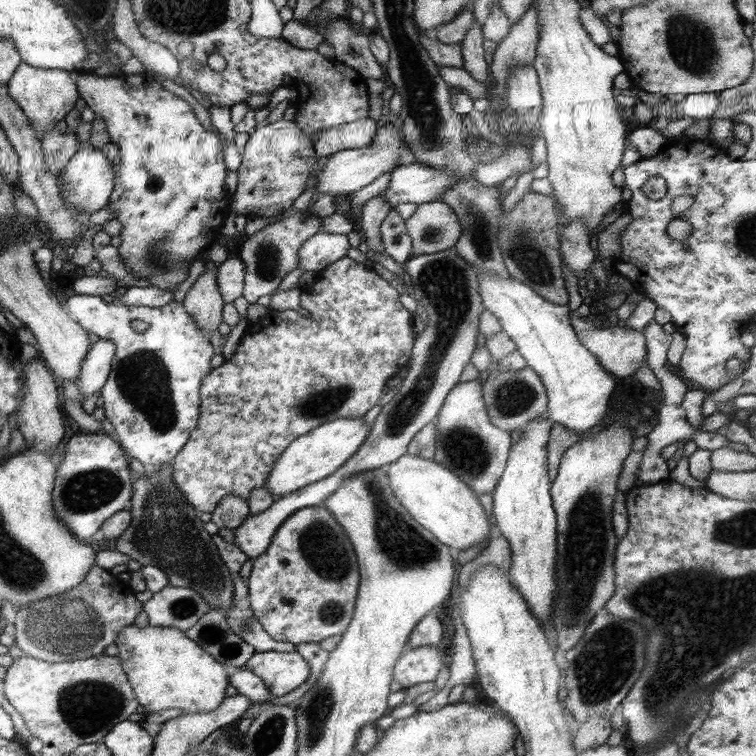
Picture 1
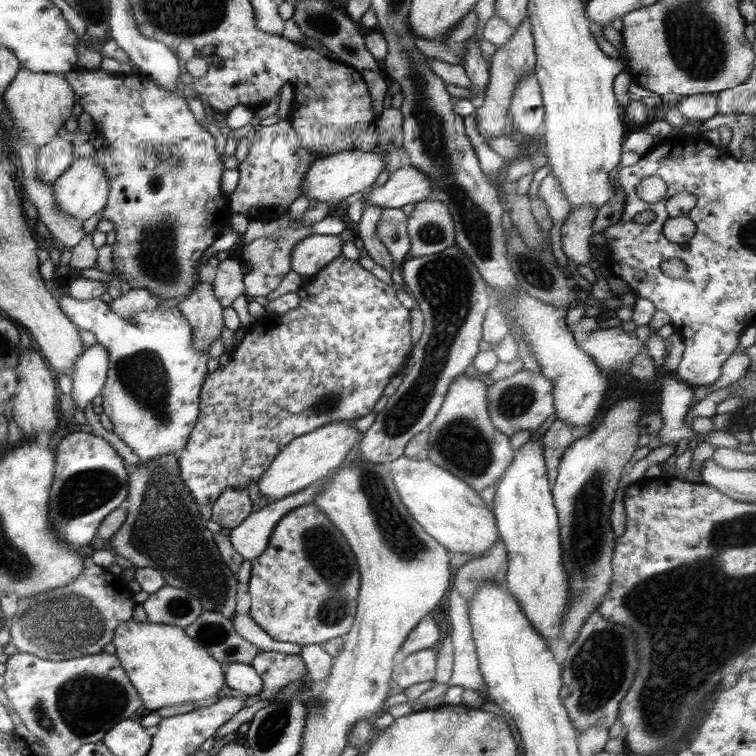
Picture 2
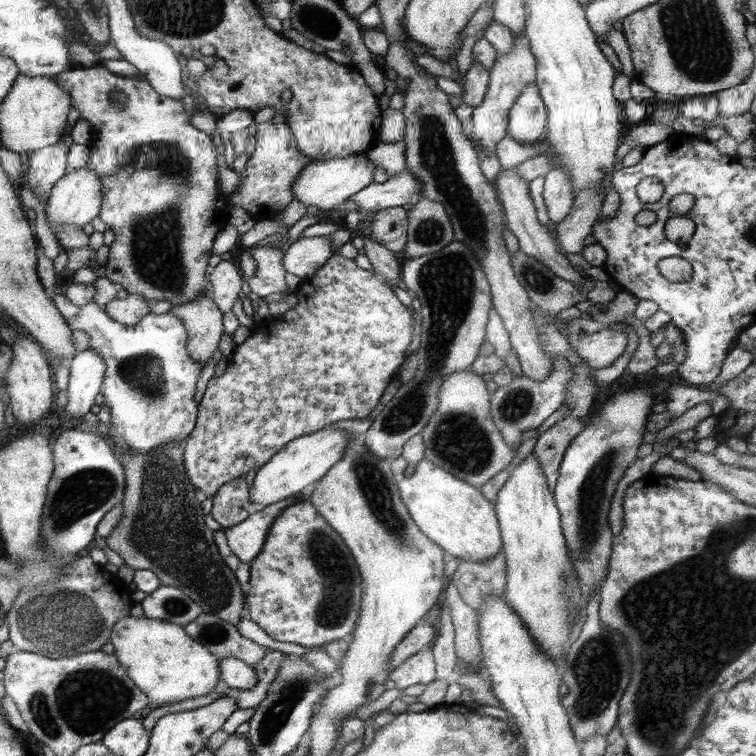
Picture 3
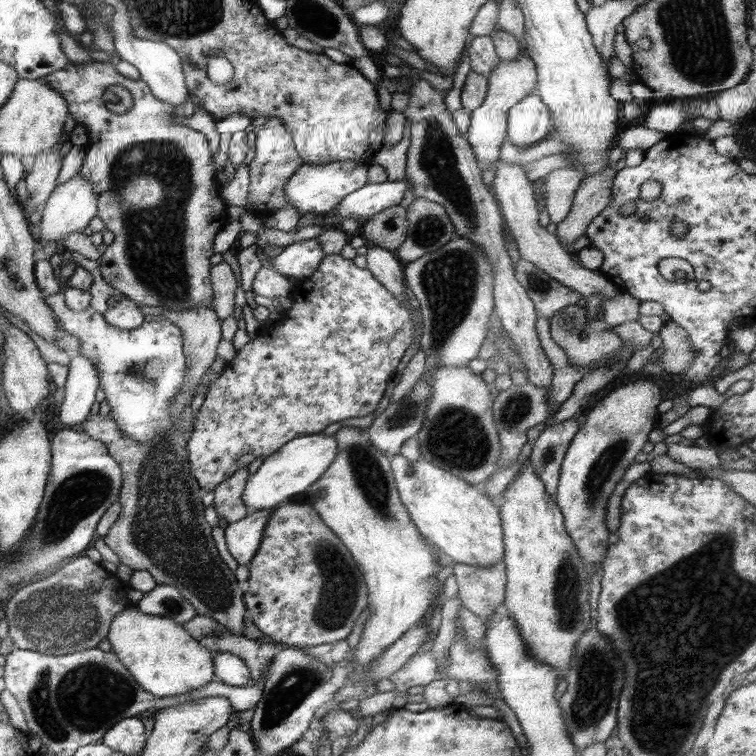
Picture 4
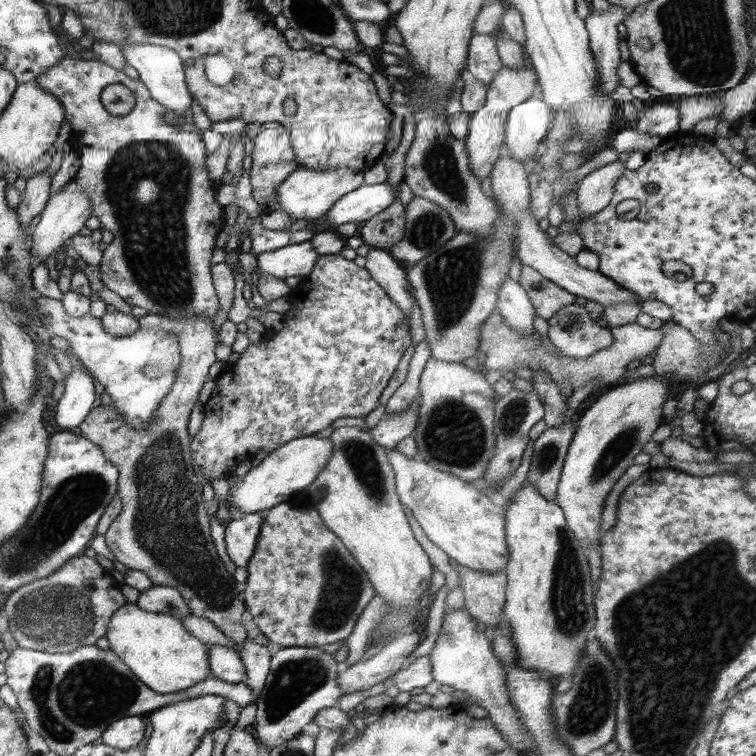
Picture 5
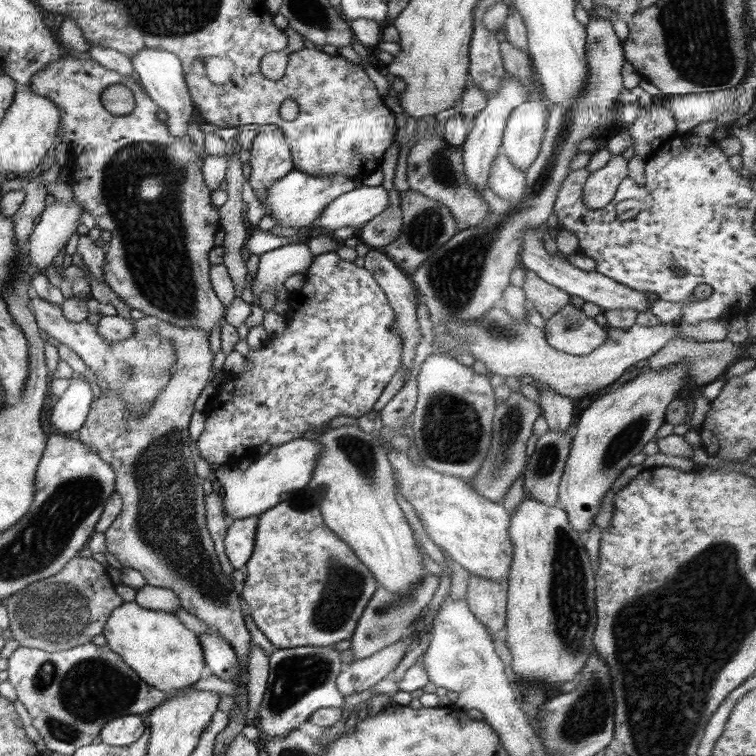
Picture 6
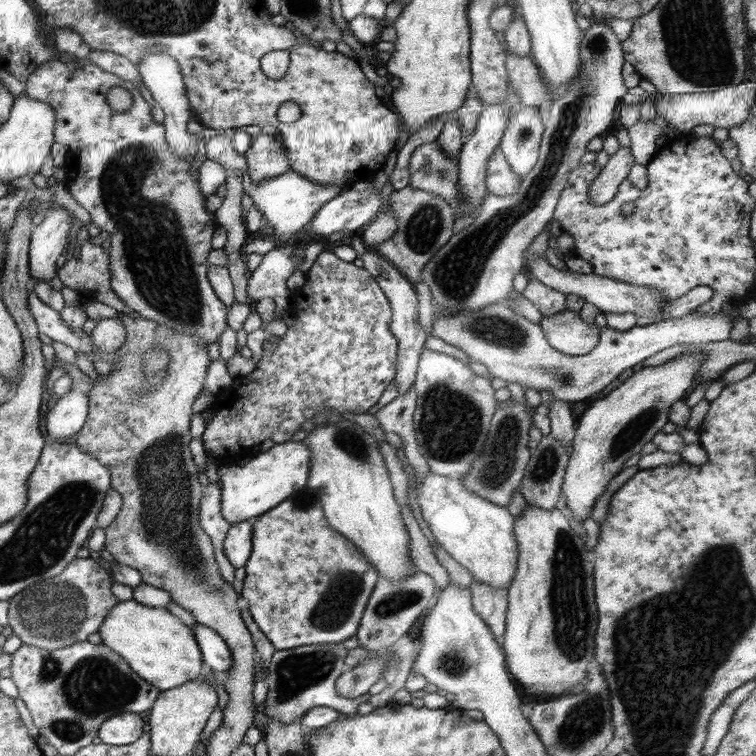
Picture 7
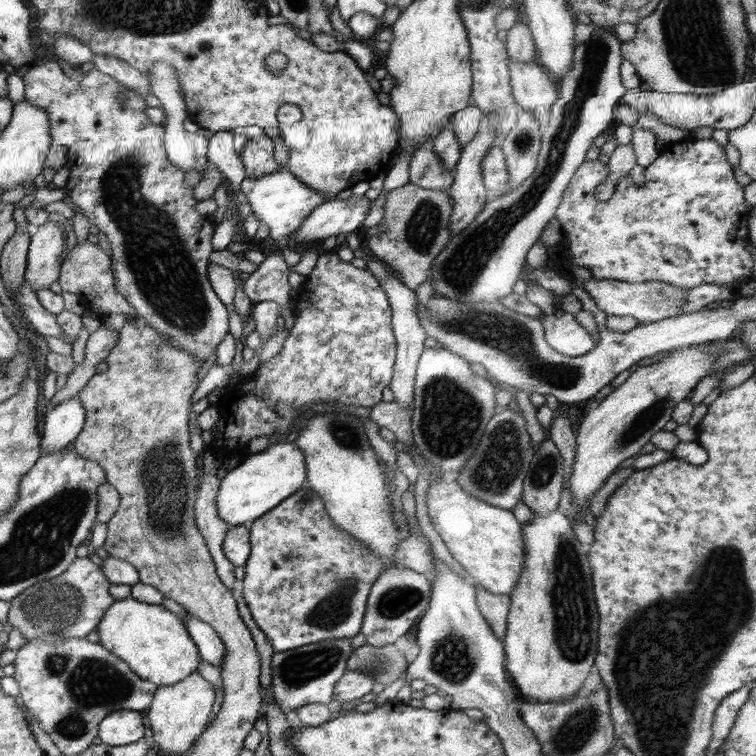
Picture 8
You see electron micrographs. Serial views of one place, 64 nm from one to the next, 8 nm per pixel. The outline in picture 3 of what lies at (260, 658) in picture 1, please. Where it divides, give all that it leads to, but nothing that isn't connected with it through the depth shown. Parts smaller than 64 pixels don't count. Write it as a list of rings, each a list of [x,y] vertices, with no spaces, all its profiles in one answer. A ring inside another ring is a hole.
[[[268,651],[258,666],[259,684],[256,684],[254,689],[250,691],[242,691],[226,688],[223,696],[234,698],[238,708],[252,708],[258,706],[266,696],[268,696],[269,687],[272,682],[278,677],[278,670],[284,662],[284,653],[278,651]]]

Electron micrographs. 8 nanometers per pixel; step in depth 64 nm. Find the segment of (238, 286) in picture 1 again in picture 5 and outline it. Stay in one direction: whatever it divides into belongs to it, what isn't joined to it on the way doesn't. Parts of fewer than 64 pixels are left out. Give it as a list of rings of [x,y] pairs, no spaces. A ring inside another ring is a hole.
[[[222,262],[211,266],[211,275],[220,302],[220,307],[218,307],[217,314],[212,321],[214,331],[218,333],[219,337],[220,328],[228,320],[228,313],[234,300],[234,273],[228,263]]]

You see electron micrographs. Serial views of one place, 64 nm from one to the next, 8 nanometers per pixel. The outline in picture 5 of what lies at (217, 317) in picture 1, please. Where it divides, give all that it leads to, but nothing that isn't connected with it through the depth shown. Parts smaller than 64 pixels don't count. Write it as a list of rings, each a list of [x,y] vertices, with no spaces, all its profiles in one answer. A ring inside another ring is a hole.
[[[147,313],[139,318],[140,329],[162,329],[174,331],[176,341],[180,346],[181,360],[176,370],[176,380],[170,392],[162,398],[154,418],[144,430],[134,430],[126,424],[124,416],[116,410],[114,404],[95,407],[86,420],[80,424],[77,433],[90,439],[98,445],[106,459],[118,468],[117,496],[121,498],[123,507],[114,519],[111,527],[103,534],[108,549],[115,560],[128,567],[129,570],[144,572],[153,582],[153,586],[168,586],[175,588],[182,598],[188,602],[192,616],[210,620],[228,639],[236,645],[244,645],[249,640],[248,633],[241,624],[242,615],[247,610],[242,599],[242,593],[236,589],[233,574],[221,562],[217,554],[210,532],[210,519],[207,504],[204,502],[202,488],[206,480],[197,472],[197,465],[190,450],[191,436],[188,433],[188,420],[204,382],[208,378],[210,366],[216,362],[215,350],[219,342],[218,333],[214,331],[212,319],[202,315],[188,319],[172,319],[168,315]]]

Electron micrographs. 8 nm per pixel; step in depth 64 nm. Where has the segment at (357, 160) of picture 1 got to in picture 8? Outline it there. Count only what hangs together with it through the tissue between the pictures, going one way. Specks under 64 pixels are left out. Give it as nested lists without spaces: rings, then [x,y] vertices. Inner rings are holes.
[[[288,170],[272,172],[272,174],[266,174],[262,178],[256,178],[256,180],[246,177],[242,181],[241,190],[248,197],[248,203],[256,219],[269,226],[270,240],[280,244],[282,249],[287,247],[290,234],[294,230],[298,230],[298,226],[306,221],[314,208],[327,201],[322,193],[306,187],[306,183],[302,183],[298,177]]]

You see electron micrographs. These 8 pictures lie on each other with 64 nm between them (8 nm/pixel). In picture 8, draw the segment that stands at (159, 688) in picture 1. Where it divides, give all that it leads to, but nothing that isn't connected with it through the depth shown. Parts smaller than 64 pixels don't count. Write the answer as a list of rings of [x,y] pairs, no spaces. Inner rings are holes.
[[[134,598],[118,599],[98,624],[99,643],[122,659],[142,680],[157,687],[173,686],[197,672],[201,656],[190,638],[184,620],[162,605],[138,602]]]

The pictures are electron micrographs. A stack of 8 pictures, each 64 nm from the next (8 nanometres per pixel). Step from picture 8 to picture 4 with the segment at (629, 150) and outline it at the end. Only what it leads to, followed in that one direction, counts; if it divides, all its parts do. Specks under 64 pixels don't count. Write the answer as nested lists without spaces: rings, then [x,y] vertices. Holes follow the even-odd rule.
[[[609,165],[602,172],[582,180],[575,190],[573,206],[568,217],[553,228],[560,240],[572,244],[580,236],[584,236],[586,226],[611,203],[616,173],[616,165]]]

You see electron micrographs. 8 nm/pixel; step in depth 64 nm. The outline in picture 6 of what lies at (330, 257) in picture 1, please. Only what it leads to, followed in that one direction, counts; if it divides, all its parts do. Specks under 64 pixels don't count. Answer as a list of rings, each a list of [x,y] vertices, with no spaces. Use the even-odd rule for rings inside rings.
[[[298,242],[261,254],[256,277],[252,280],[253,296],[260,296],[268,289],[276,293],[276,300],[287,301],[289,292],[284,281],[294,274],[305,275],[314,257],[306,243]]]

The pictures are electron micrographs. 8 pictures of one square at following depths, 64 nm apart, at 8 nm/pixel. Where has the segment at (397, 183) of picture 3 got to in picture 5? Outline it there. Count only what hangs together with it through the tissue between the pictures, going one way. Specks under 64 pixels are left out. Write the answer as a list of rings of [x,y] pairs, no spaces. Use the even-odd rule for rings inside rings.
[[[388,182],[361,184],[356,190],[344,194],[326,214],[329,226],[356,223],[359,226],[371,220],[376,214],[389,208],[397,198],[397,187]]]

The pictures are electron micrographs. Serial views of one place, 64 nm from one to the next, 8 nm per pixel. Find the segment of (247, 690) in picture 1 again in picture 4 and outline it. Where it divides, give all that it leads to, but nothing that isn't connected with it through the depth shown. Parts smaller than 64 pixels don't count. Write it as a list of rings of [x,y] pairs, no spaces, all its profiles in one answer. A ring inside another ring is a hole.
[[[232,652],[214,653],[214,675],[217,681],[230,687],[246,687],[253,681],[246,663]]]

